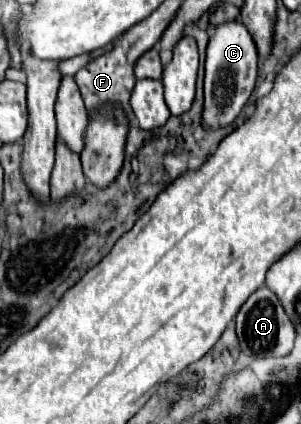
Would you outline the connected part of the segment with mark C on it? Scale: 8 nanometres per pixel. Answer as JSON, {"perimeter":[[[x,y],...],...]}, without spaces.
{"perimeter":[[[240,20],[220,24],[208,42],[206,78],[204,78],[204,112],[202,126],[206,130],[218,130],[224,124],[232,124],[244,104],[248,102],[258,70],[258,54],[252,36]]]}

